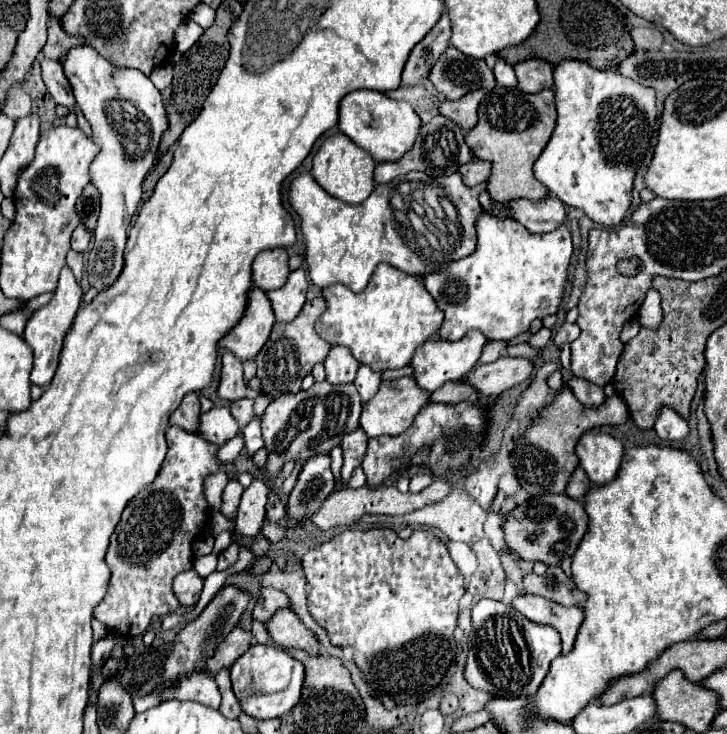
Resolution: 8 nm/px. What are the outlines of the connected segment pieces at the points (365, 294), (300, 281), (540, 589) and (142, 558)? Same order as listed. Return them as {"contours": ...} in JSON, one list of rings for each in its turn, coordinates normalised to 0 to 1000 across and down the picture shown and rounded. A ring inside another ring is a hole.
{"contours":[[[[523,360],[517,371],[512,373],[503,395],[487,401],[470,387],[446,392],[446,406],[451,414],[451,422],[437,433],[435,439],[435,452],[440,460],[446,460],[457,471],[476,471],[487,482],[487,488],[495,496],[509,499],[514,507],[528,507],[528,504],[542,504],[564,496],[567,482],[572,474],[578,474],[586,463],[602,455],[605,441],[611,439],[611,425],[605,425],[600,409],[589,403],[589,395],[583,392],[583,384],[578,379],[569,379],[542,362]]],[[[410,365],[404,371],[399,371],[399,376],[388,392],[369,398],[374,422],[380,428],[380,439],[402,439],[413,428],[413,422],[421,411],[421,395],[424,395],[421,368]]],[[[754,771],[748,785],[724,782],[721,785],[721,807],[732,812],[746,812],[762,817],[773,826],[803,826],[806,807],[798,807],[787,787],[776,782],[770,771]]],[[[234,580],[228,586],[228,599],[231,624],[226,624],[209,668],[201,665],[176,684],[168,708],[151,733],[146,768],[154,777],[154,787],[149,809],[129,828],[129,842],[140,853],[176,869],[198,864],[209,845],[248,828],[237,804],[237,790],[248,779],[264,774],[264,741],[289,719],[289,689],[281,676],[281,654],[303,640],[316,654],[325,649],[325,632],[303,629],[303,608],[286,602],[278,591]]]]}

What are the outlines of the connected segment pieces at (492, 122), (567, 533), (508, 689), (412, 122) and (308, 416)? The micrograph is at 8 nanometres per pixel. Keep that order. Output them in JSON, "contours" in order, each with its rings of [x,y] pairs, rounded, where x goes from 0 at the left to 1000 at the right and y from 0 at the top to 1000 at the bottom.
{"contours":[[[[682,117],[674,128],[666,131],[657,147],[657,169],[641,183],[641,196],[660,218],[677,221],[677,237],[671,243],[671,264],[680,275],[699,278],[704,272],[726,270],[732,275],[743,275],[754,270],[754,259],[735,243],[732,226],[740,218],[743,207],[751,202],[759,180],[765,174],[765,144],[762,144],[762,125],[746,123],[743,128],[721,128],[713,120],[688,120]]],[[[751,673],[743,678],[729,678],[718,689],[707,692],[693,711],[693,733],[699,747],[707,749],[718,763],[748,768],[770,768],[776,760],[784,760],[792,752],[801,733],[806,730],[806,725],[809,725],[809,700],[803,695],[803,684],[787,681],[779,673]]],[[[660,817],[649,831],[649,861],[644,866],[644,902],[638,921],[649,937],[682,951],[732,951],[754,918],[757,902],[773,891],[770,864],[759,853],[735,850],[713,831],[682,817]]],[[[490,123],[468,139],[465,174],[487,191],[490,199],[509,207],[517,221],[542,221],[567,204],[567,196],[578,183],[580,163],[561,139],[534,134],[517,123]]],[[[446,518],[446,520],[432,520],[429,529],[421,534],[391,537],[377,542],[358,569],[363,610],[369,616],[369,627],[363,635],[366,651],[377,654],[388,640],[388,635],[399,627],[421,629],[429,621],[454,619],[459,608],[468,608],[476,591],[492,583],[495,561],[498,561],[495,537],[487,523],[457,526]]]]}

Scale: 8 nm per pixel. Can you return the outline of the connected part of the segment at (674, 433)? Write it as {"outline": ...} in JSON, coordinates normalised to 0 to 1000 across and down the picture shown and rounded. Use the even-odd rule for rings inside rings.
{"outline":[[[911,556],[900,586],[911,599],[933,602],[946,594],[946,578],[935,567],[930,567],[930,561],[922,556]]]}

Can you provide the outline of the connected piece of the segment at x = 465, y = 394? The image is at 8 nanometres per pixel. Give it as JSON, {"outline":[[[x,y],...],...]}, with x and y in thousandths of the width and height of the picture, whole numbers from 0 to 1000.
{"outline":[[[619,518],[616,523],[611,523],[600,534],[594,534],[591,548],[619,548],[619,550],[627,550],[627,548],[652,545],[652,542],[655,542],[655,531],[649,529],[649,523],[635,520],[635,518],[633,520]]]}

